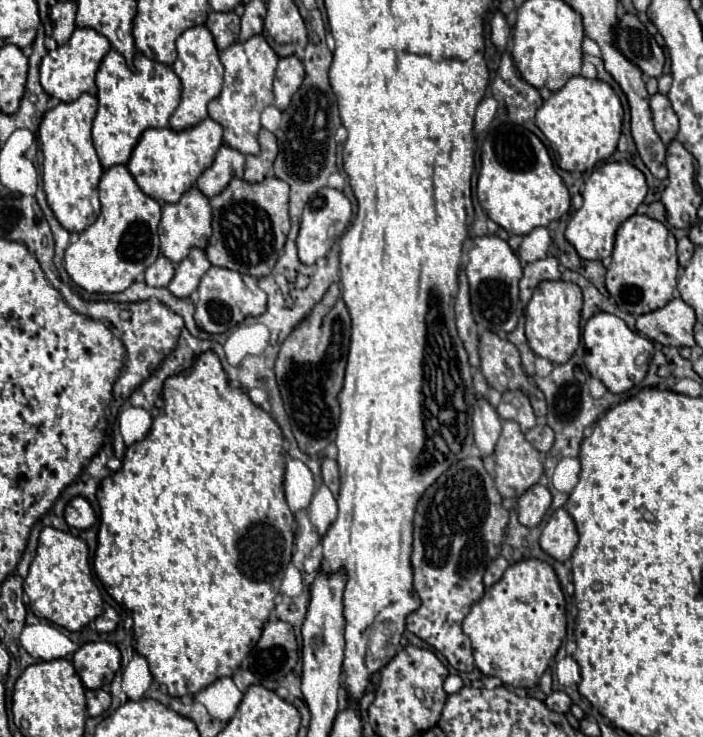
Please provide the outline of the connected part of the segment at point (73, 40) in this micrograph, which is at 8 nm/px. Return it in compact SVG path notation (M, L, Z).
M76 28L66 44L50 50L42 58L42 64L40 64L40 84L42 84L42 88L50 96L60 98L62 102L72 102L84 92L96 94L94 76L96 76L100 60L104 58L104 54L108 50L110 50L110 42L100 32L96 32L92 28Z

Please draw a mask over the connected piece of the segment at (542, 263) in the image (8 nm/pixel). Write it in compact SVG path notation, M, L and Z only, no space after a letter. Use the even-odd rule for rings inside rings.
M546 256L542 260L536 260L536 262L524 266L524 276L520 280L520 302L522 302L522 306L528 304L534 288L544 280L560 280L558 260L552 256Z

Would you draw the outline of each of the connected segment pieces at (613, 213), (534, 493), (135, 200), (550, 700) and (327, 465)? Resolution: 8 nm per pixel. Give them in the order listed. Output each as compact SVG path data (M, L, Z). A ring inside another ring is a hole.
M604 162L584 182L582 208L572 216L566 226L566 240L576 248L584 260L604 260L614 250L614 234L618 226L636 214L636 208L644 202L648 192L644 174L628 162Z
M536 484L518 498L518 520L524 526L538 526L550 508L552 494L546 486Z
M116 164L104 170L98 192L102 212L96 222L82 230L80 238L66 248L64 264L68 276L80 288L88 292L112 294L126 290L138 278L138 274L142 274L158 258L160 204L138 188L136 180L124 164Z
M558 690L558 692L552 692L552 694L546 696L546 706L548 706L550 710L554 710L554 712L564 714L564 712L570 710L570 704L572 704L572 700L568 698L566 692L560 692L560 690Z
M330 458L322 460L322 480L324 484L332 490L334 496L338 496L338 488L340 488L340 476L338 476L338 464Z

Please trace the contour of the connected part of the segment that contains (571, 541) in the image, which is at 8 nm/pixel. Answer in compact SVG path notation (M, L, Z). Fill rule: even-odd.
M566 508L556 510L542 530L540 546L552 558L566 562L578 544L578 532L572 516Z

